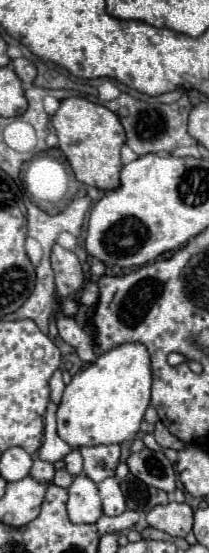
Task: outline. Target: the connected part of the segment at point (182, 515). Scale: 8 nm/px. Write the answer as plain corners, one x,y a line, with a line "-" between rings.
168,503
158,505
146,513
150,527
160,529
172,537
186,537
192,531
192,509
186,503

